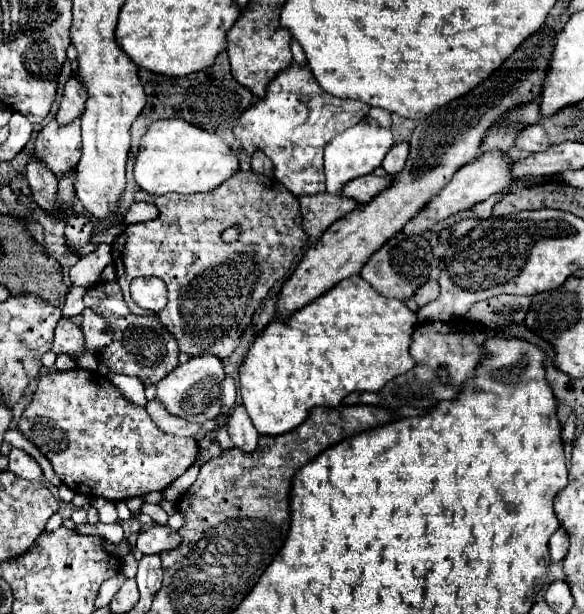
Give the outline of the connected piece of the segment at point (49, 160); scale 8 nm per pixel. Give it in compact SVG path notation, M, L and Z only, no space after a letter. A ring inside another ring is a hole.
M52 118L36 136L34 156L42 160L56 176L60 176L78 164L80 150L80 118L66 126L60 126L56 118Z

